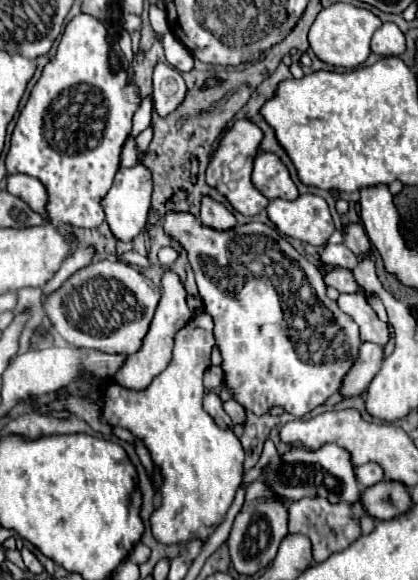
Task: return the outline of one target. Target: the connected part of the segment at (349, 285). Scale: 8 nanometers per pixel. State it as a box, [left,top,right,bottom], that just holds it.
[325,268,359,292]

